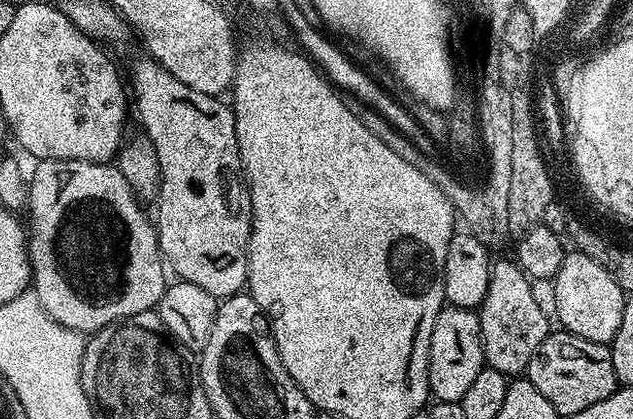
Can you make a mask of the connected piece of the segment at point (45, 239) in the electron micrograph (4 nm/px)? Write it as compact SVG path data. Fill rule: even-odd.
M52 158L37 163L34 175L28 178L28 211L30 210L30 226L28 222L28 249L30 251L30 273L32 275L32 293L37 296L38 302L52 316L52 320L59 322L64 328L77 330L83 336L93 335L105 326L124 320L133 314L145 310L154 310L160 296L168 285L167 271L164 269L162 251L158 248L158 232L155 223L145 214L143 203L128 188L128 180L118 171L117 165L110 162L90 162L89 160L60 160Z

